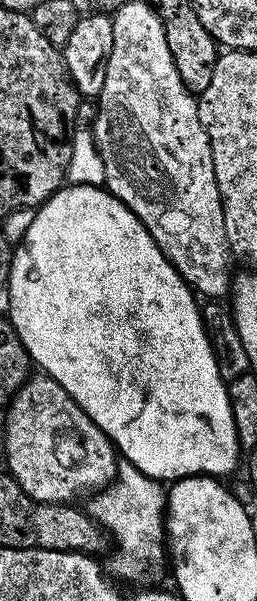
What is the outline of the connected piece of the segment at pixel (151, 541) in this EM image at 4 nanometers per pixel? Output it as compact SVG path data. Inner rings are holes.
M133 467L125 468L119 470L116 480L107 489L87 498L86 512L110 534L111 540L113 537L117 541L111 576L121 577L124 581L140 581L166 557L166 493L164 489L156 489L152 497L144 497L150 485L149 478Z

